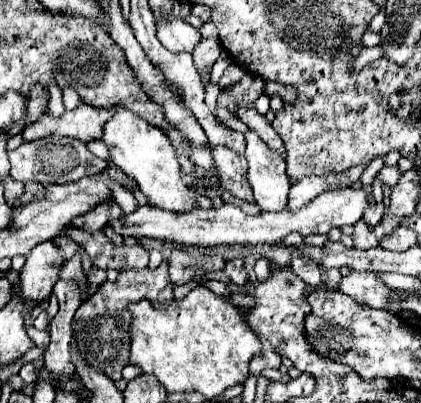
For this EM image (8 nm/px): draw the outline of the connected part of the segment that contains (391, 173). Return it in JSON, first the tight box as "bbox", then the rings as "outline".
{"bbox":[377,165,401,187],"outline":[[[385,165],[379,173],[377,173],[377,177],[381,179],[381,183],[383,185],[387,185],[387,187],[395,187],[397,183],[399,183],[399,179],[401,179],[401,171],[399,171],[399,165]]]}

